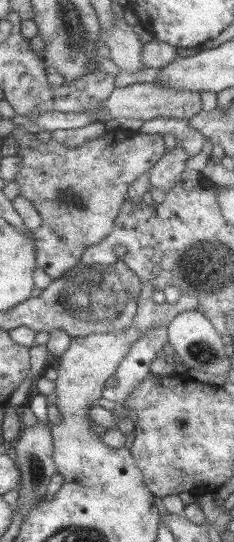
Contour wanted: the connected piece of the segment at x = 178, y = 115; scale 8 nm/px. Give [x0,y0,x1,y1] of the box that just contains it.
[92,82,201,121]

